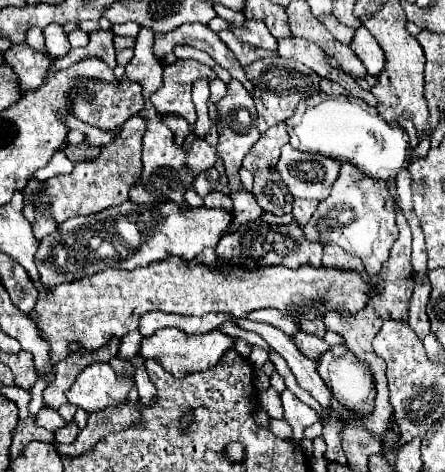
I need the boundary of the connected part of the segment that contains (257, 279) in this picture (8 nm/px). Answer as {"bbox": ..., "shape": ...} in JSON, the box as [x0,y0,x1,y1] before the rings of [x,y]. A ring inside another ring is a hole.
{"bbox":[33,250,381,364],"shape":[[[203,250],[193,260],[183,258],[169,258],[163,262],[153,262],[155,266],[135,268],[135,270],[119,270],[119,268],[105,268],[89,278],[81,278],[77,282],[59,284],[49,290],[49,294],[39,294],[37,306],[33,310],[33,322],[41,330],[43,338],[51,342],[51,360],[57,364],[59,360],[67,358],[67,344],[77,342],[85,350],[97,350],[109,344],[111,338],[123,338],[125,334],[139,330],[139,318],[145,312],[165,312],[165,314],[181,314],[181,316],[203,316],[207,312],[225,312],[233,318],[245,318],[249,312],[259,308],[277,308],[287,316],[299,320],[313,320],[317,316],[325,316],[327,310],[349,310],[357,312],[365,306],[369,294],[381,286],[377,276],[371,278],[369,284],[361,280],[357,272],[341,272],[337,268],[313,268],[301,266],[297,270],[285,266],[269,266],[263,270],[241,270],[231,266],[229,262],[221,262],[215,250]]]}

